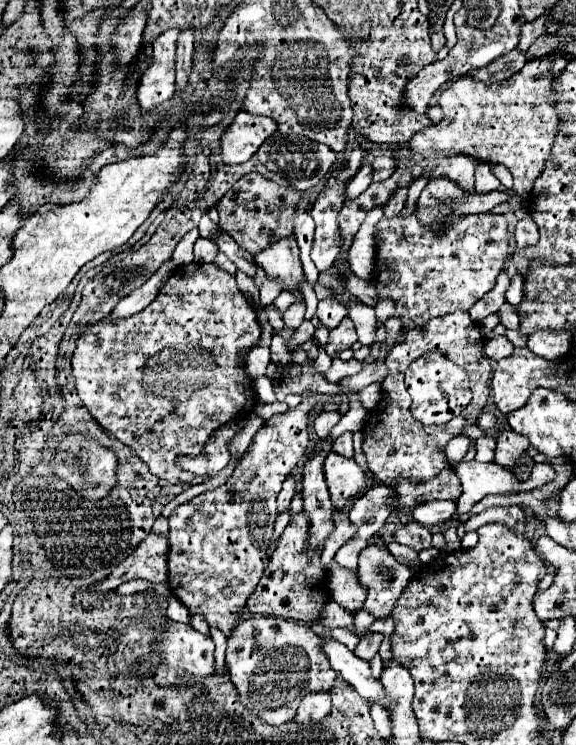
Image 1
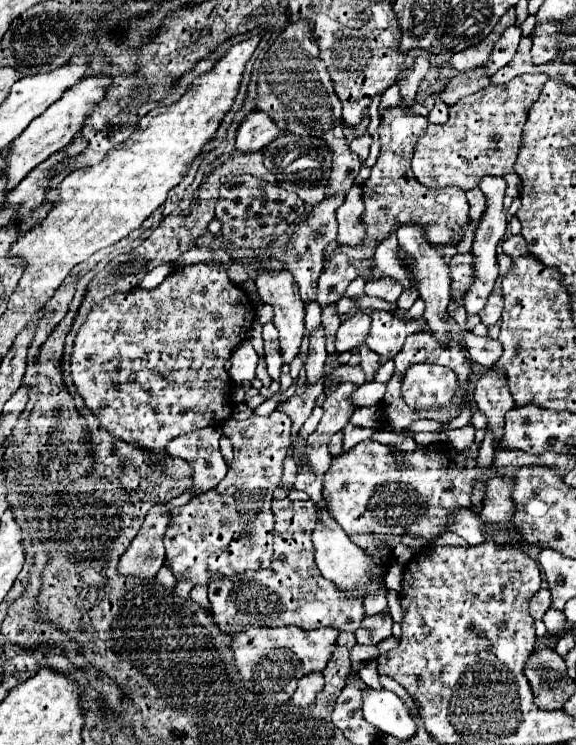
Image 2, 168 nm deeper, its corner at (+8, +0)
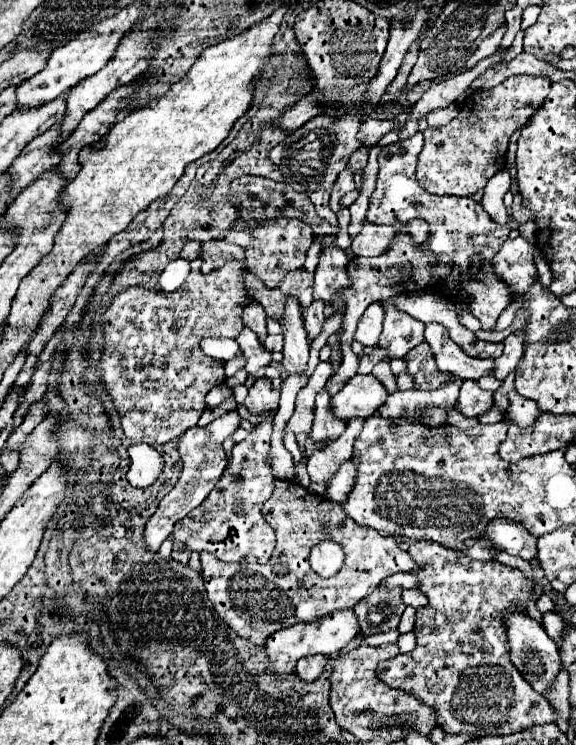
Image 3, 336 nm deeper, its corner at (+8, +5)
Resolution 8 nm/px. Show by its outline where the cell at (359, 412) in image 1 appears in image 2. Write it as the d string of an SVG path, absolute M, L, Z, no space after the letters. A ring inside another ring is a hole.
M365 382L355 390L353 402L357 406L377 406L377 404L383 402L383 396L385 396L385 384L381 384L381 382Z

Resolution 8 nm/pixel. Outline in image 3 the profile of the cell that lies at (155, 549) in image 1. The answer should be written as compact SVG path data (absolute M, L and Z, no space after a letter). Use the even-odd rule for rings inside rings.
M229 411L225 413L223 417L215 419L213 423L205 425L205 427L191 427L187 429L181 437L179 437L179 455L181 455L181 461L183 461L183 471L181 471L181 477L177 481L177 485L171 489L171 493L167 493L157 511L149 517L147 525L145 525L145 533L143 533L143 541L145 541L145 547L153 553L159 551L161 543L171 535L171 529L173 525L185 517L191 509L199 507L207 495L211 493L211 489L217 485L217 481L221 479L225 467L227 467L227 459L225 459L225 451L221 447L223 439L227 439L239 425L241 417L237 415L237 411Z

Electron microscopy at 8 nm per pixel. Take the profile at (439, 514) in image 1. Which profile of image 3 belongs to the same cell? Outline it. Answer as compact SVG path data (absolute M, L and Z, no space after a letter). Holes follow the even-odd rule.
M493 519L487 523L483 535L493 547L503 549L509 555L519 555L529 561L537 553L537 539L523 525L517 525L517 521Z

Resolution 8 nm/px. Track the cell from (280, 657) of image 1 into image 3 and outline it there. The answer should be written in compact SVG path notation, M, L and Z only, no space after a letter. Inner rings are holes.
M351 609L341 611L341 613L331 613L329 617L323 617L321 621L313 621L313 623L297 623L293 627L287 629L279 629L275 631L267 643L265 643L265 653L267 653L267 669L269 673L277 675L277 677L287 677L295 671L295 665L301 657L307 655L327 655L333 657L337 655L355 635L359 633L359 623L353 615Z

